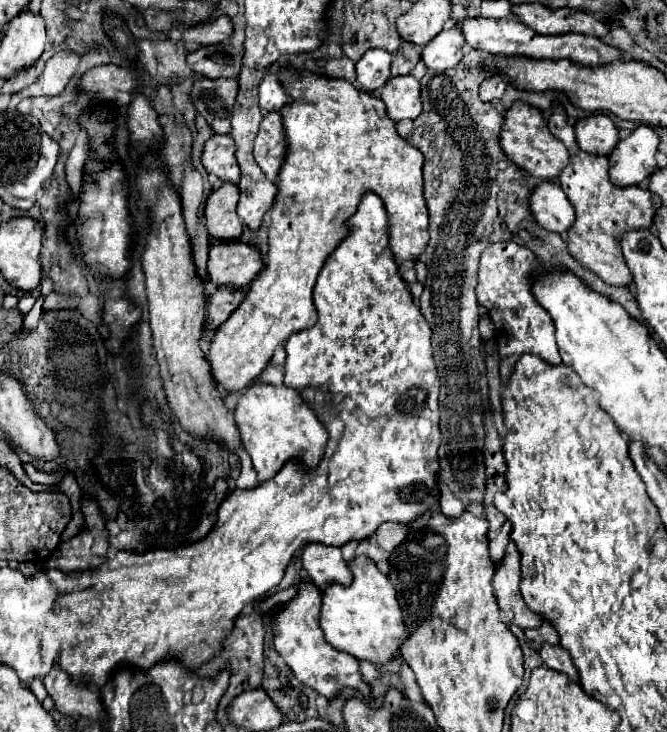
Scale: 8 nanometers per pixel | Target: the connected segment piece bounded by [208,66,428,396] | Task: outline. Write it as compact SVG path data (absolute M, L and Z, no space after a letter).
M288 66L280 70L280 82L286 94L290 94L292 102L280 110L286 136L286 154L276 178L278 194L272 206L266 264L264 270L250 282L246 296L234 314L216 328L208 352L212 380L216 380L216 386L222 392L230 392L230 396L240 394L258 378L280 342L288 340L290 334L316 324L316 306L312 302L316 276L328 254L336 248L342 236L346 236L344 222L356 212L364 192L370 190L378 194L386 206L390 246L398 264L408 258L416 260L428 244L428 210L422 196L424 156L398 136L396 124L388 118L382 100L354 88L344 78L328 78L314 72L290 72Z

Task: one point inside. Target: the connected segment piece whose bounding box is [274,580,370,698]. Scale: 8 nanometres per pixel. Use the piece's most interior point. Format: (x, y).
(298, 639)

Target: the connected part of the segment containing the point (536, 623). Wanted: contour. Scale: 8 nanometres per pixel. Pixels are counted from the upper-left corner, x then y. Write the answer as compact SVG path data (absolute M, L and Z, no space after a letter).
M510 542L506 548L506 554L500 562L500 568L494 576L494 582L492 582L494 596L508 622L520 626L522 630L540 628L542 618L536 612L528 610L528 606L524 604L524 598L520 594L520 580L522 580L520 554L518 554L516 546Z

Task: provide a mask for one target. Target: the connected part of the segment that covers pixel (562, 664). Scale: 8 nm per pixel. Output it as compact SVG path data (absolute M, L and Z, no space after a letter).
M544 644L540 650L540 656L548 668L554 668L554 670L558 668L558 672L564 672L566 676L570 676L570 680L578 682L578 670L574 668L574 660L562 646Z

